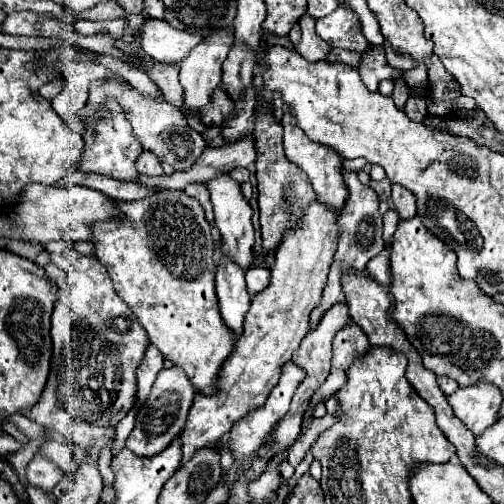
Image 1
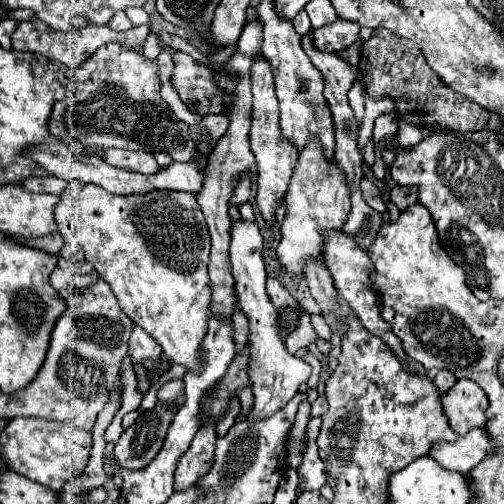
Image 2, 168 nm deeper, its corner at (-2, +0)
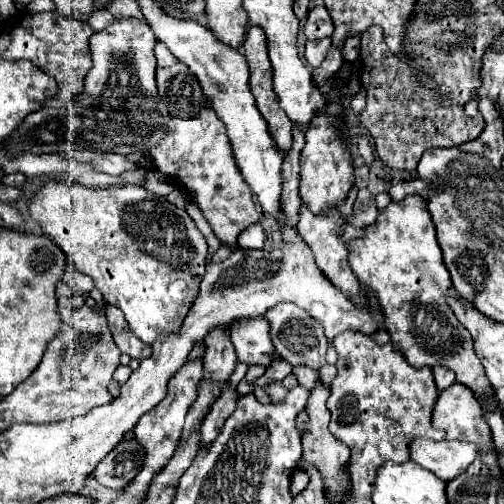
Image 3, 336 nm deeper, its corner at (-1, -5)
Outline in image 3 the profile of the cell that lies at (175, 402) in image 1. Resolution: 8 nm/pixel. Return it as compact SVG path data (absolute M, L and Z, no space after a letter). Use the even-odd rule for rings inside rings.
M123 440L99 466L93 470L93 478L111 488L111 490L123 490L143 468L145 450L139 446L137 440Z

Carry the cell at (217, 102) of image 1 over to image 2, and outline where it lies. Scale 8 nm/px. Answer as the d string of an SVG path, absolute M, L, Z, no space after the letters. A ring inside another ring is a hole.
M176 53L174 57L174 73L172 81L180 93L180 99L188 105L192 113L210 115L224 113L222 89L216 85L214 71L208 65L196 63L186 53Z

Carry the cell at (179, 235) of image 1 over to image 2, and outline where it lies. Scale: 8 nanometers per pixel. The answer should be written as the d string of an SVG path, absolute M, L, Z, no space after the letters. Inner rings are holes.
M98 185L70 187L56 205L56 223L66 243L76 241L86 255L86 261L112 287L122 311L140 325L152 339L158 341L168 361L202 371L200 345L208 331L208 313L212 303L212 287L208 277L210 235L204 213L194 193L184 191L152 191L146 195L112 195Z

